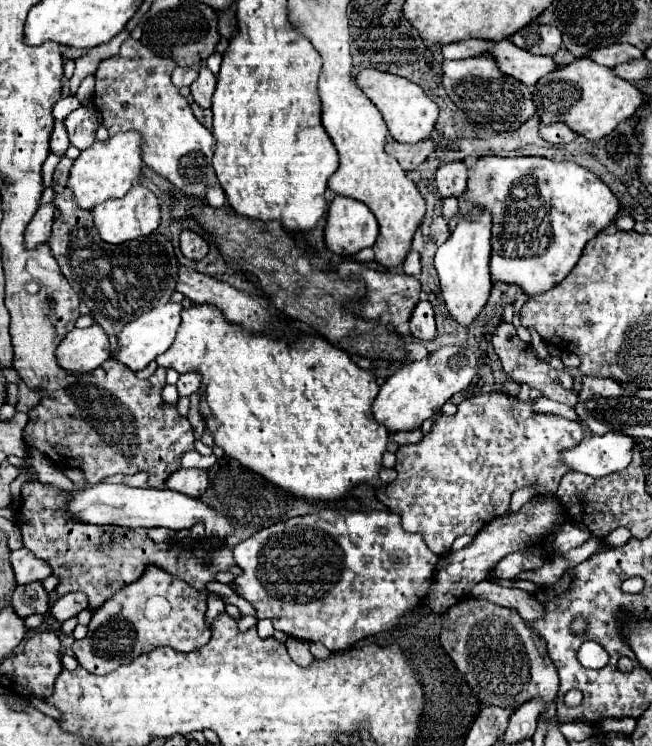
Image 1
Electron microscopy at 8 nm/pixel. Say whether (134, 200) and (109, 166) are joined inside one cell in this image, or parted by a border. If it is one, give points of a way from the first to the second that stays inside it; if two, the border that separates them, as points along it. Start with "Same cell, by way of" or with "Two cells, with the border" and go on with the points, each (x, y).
Two cells, with the border (91, 211), (94, 209), (94, 206), (102, 204), (106, 200), (123, 198), (133, 185), (140, 182)

